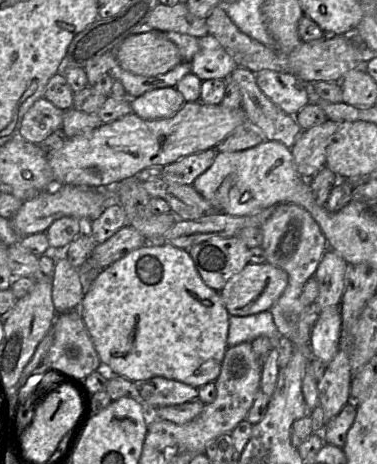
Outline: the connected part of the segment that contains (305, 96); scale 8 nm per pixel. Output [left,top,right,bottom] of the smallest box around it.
[256,70,310,116]

